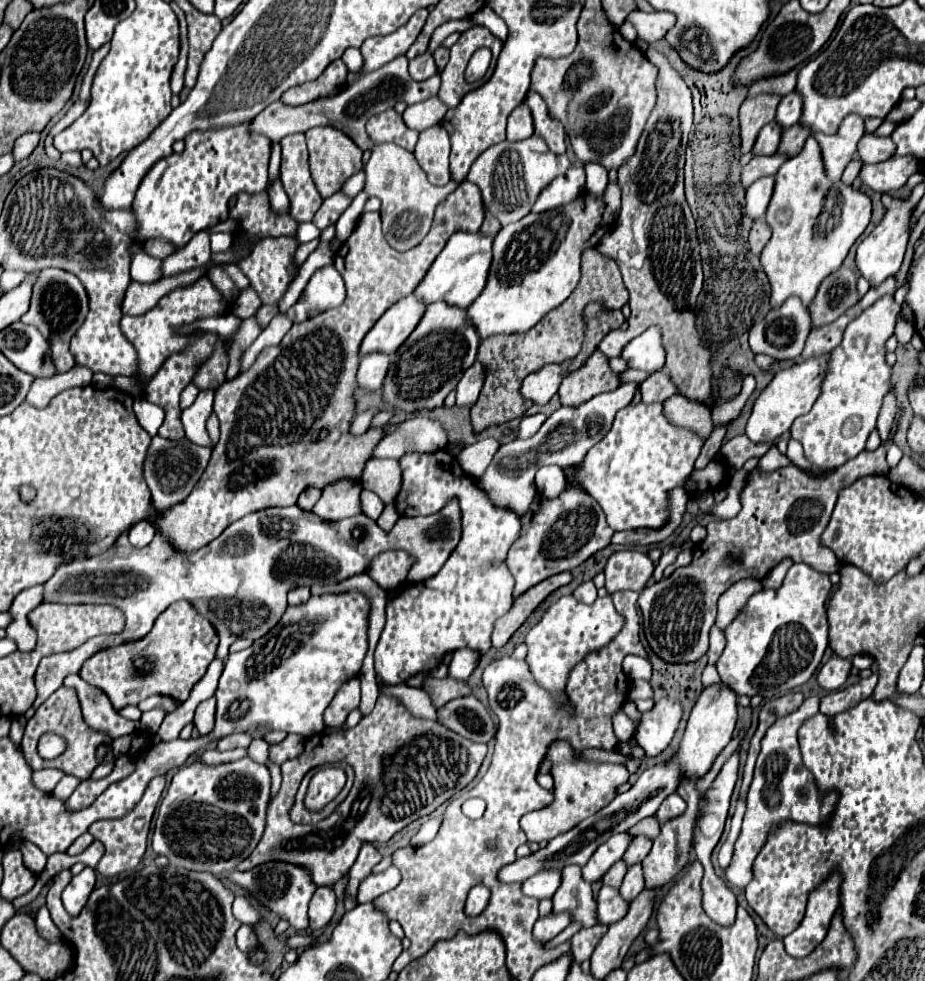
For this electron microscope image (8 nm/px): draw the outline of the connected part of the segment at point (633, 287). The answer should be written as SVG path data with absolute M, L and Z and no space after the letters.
M649 48L647 58L651 64L657 66L657 104L645 124L645 130L637 142L637 150L625 166L619 168L619 186L623 190L623 206L617 218L617 226L601 238L597 244L597 250L613 260L617 260L623 282L629 290L629 306L631 306L631 316L629 316L628 328L626 330L615 329L610 331L600 342L595 354L587 358L587 362L569 372L565 380L561 382L559 388L559 398L563 406L579 406L593 396L601 392L611 392L621 386L619 374L611 370L609 358L619 357L625 345L633 338L644 332L649 326L657 324L663 330L663 344L667 350L667 362L665 368L671 374L673 382L677 384L681 396L687 396L697 402L705 402L709 408L713 406L711 402L711 358L713 352L699 340L697 334L697 322L695 322L695 310L697 310L697 296L703 290L703 266L701 266L701 254L697 258L697 226L691 216L691 208L685 200L683 192L683 166L685 166L685 148L687 148L687 136L693 126L693 104L691 104L691 90L687 84L679 78L679 74L671 68L667 58L657 52L655 48Z

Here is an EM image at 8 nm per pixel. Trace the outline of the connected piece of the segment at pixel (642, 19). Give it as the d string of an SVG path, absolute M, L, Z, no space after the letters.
M635 10L629 14L627 18L629 22L633 22L633 26L637 28L637 34L641 40L653 44L657 40L661 40L667 30L671 30L675 26L675 14L671 12L643 12L643 10Z

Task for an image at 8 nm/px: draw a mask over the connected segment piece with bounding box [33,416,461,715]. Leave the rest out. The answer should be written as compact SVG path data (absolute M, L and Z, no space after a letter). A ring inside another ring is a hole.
M415 416L397 424L397 430L381 440L381 444L373 452L373 456L377 458L369 460L369 464L365 466L361 484L355 480L339 480L327 486L323 490L323 496L317 488L303 490L297 504L289 507L270 507L247 514L237 522L233 522L217 540L195 552L183 552L171 548L171 544L165 542L165 534L159 530L155 532L155 538L149 546L135 548L129 544L127 538L129 532L125 532L105 554L61 564L53 574L53 578L47 580L45 584L45 602L65 602L65 604L109 602L125 612L127 624L123 634L95 636L71 652L61 652L41 658L41 664L35 674L37 700L33 708L41 706L57 688L61 688L63 678L67 674L79 672L81 664L89 658L89 654L95 654L101 648L119 646L121 642L127 640L143 638L153 628L157 616L177 600L189 600L197 608L203 602L203 608L199 608L199 612L207 620L211 620L211 624L219 632L221 642L217 648L217 658L225 660L229 654L229 646L237 638L257 640L277 624L277 620L283 616L287 608L287 592L291 588L331 582L331 586L323 586L323 588L313 586L311 594L361 590L369 596L371 602L367 631L368 650L359 674L361 700L358 707L362 715L370 714L379 696L379 688L375 680L374 651L386 622L387 594L379 586L375 586L375 582L367 574L359 574L359 572L365 572L369 560L373 560L381 552L405 550L411 556L415 556L413 568L409 572L409 582L423 582L425 578L431 578L431 574L437 574L437 570L441 570L441 566L445 564L445 560L449 558L449 554L455 550L459 542L461 516L459 516L459 501L454 498L441 512L433 516L399 518L393 530L385 534L377 526L377 522L361 514L357 502L359 492L363 488L371 490L383 500L385 506L394 504L401 486L401 466L397 461L401 458L401 454L409 454L409 450L443 450L447 446L447 440L449 440L447 430L439 420L431 420L427 416ZM381 458L395 458L395 460L381 460ZM311 508L315 514L305 512ZM279 518L281 522L291 522L294 525L289 538L279 538ZM327 520L341 520L341 522L327 522Z

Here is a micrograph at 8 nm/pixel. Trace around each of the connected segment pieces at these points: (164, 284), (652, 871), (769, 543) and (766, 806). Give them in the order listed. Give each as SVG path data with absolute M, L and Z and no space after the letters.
M187 270L185 274L175 274L173 278L161 278L155 284L129 284L123 300L123 314L129 316L141 316L149 312L169 290L175 290L177 286L189 286L189 282L197 282L201 274L207 274L207 270Z
M685 782L679 786L677 794L687 802L687 808L683 814L679 814L677 818L661 824L661 832L659 836L653 840L653 848L647 854L647 858L643 860L643 872L645 872L645 888L649 890L657 890L663 888L665 884L669 884L671 880L675 880L681 870L691 862L691 838L693 838L693 826L695 826L695 818L699 812L699 798L701 792L697 790L697 786L693 782Z
M879 446L875 452L863 450L857 458L849 460L847 464L835 468L827 476L811 476L795 466L785 466L775 472L761 472L751 470L745 480L745 488L741 490L741 512L729 520L713 520L707 524L707 538L701 544L693 546L693 562L685 568L675 570L669 578L647 586L639 594L639 608L643 614L643 632L651 646L651 650L667 664L689 664L697 662L709 648L709 630L715 624L717 616L717 600L719 596L735 582L745 578L763 580L781 560L789 558L793 562L809 564L811 568L833 574L839 570L839 560L833 556L831 550L819 544L823 530L829 524L833 506L837 502L837 494L843 486L849 486L861 476L867 474L887 474L889 466L885 462L887 446Z
M809 696L795 712L777 718L777 722L767 730L761 740L761 752L755 766L755 776L747 794L747 812L743 818L743 828L735 844L735 856L731 866L725 870L727 880L733 886L745 888L753 878L753 860L759 850L765 846L767 836L787 820L809 824L809 826L827 826L833 810L837 806L837 792L819 794L813 774L801 762L801 752L797 744L797 730L801 722L819 712L819 696Z

